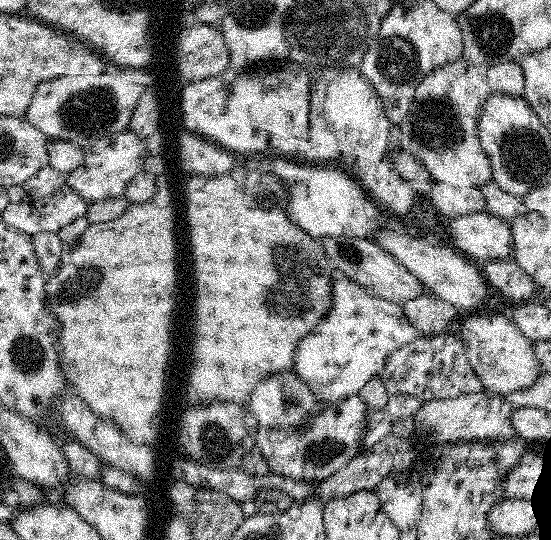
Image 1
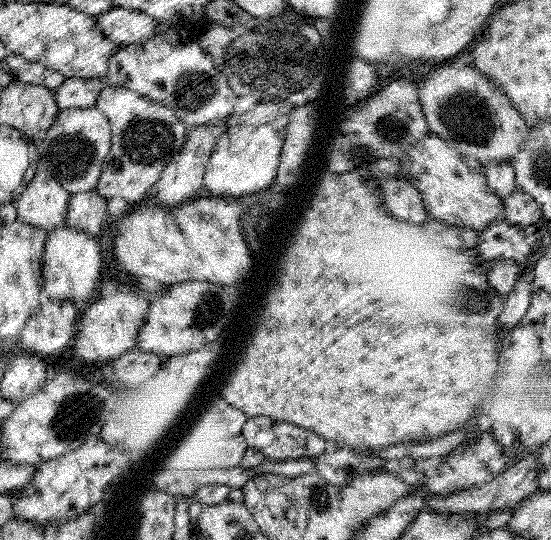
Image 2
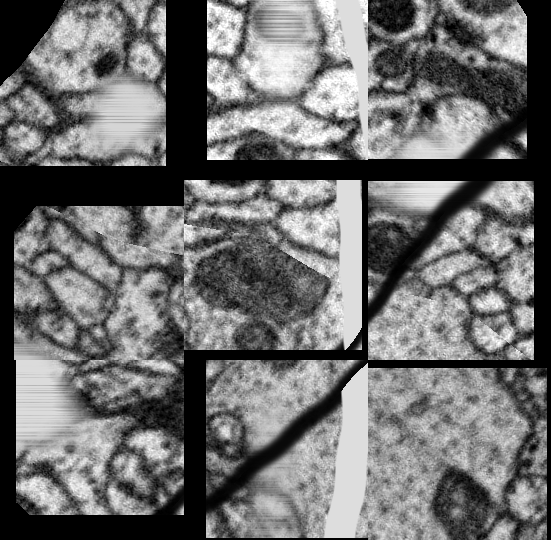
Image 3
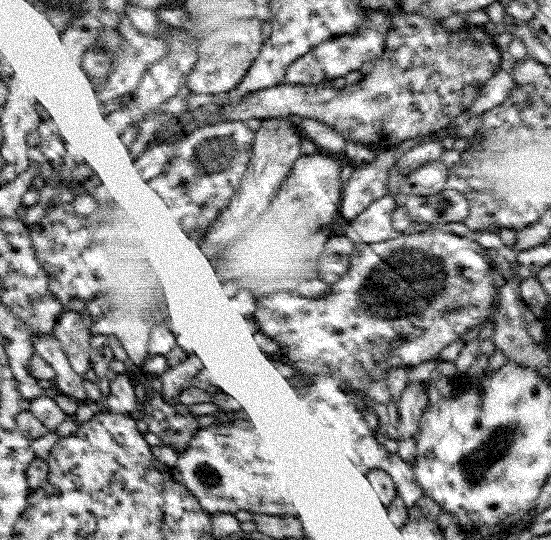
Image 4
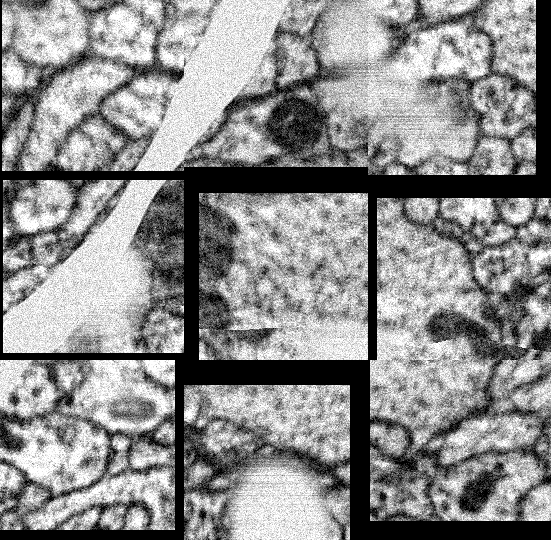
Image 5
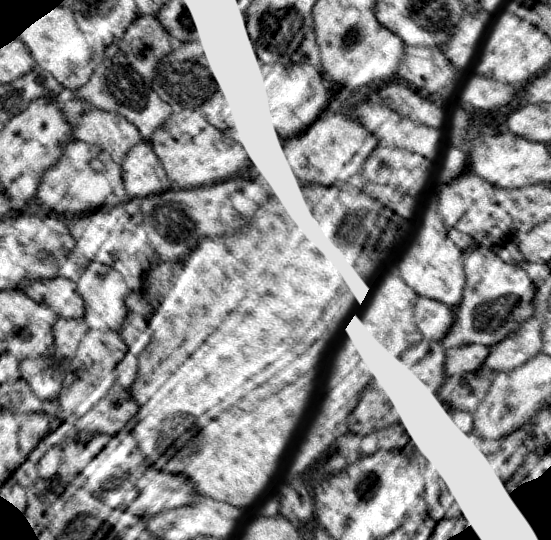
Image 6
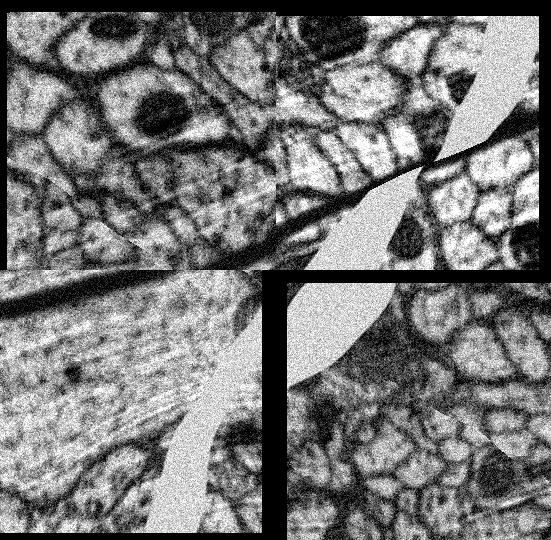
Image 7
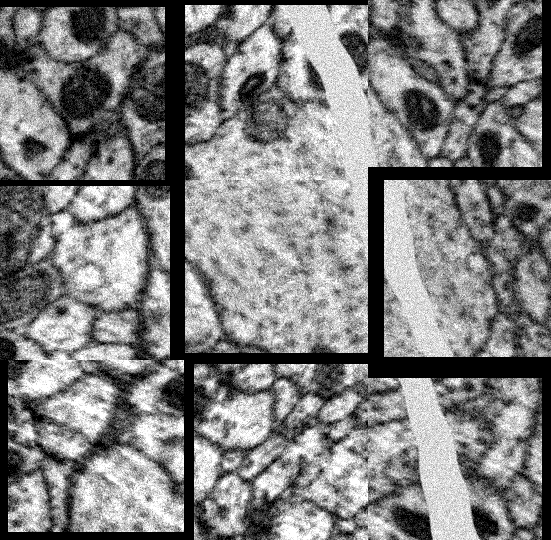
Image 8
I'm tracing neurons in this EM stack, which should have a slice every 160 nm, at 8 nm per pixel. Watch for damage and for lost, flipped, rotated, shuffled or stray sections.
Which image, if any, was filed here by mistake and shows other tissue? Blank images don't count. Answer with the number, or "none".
4

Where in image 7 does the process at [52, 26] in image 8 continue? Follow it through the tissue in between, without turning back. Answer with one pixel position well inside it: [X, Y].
[492, 159]

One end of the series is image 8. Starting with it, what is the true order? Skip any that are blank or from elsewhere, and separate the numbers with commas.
8, 2, 1, 6, 5, 3, 7

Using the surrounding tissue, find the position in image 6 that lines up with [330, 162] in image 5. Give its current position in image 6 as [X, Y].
[178, 275]

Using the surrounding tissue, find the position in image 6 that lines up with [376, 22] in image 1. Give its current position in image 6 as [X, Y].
[257, 22]

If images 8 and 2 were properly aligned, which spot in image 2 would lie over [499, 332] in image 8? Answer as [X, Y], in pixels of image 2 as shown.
[424, 432]

